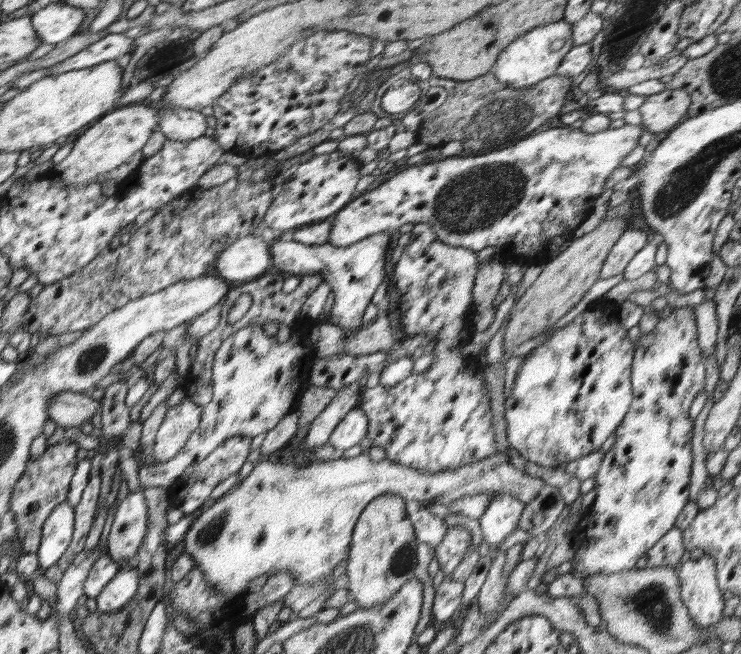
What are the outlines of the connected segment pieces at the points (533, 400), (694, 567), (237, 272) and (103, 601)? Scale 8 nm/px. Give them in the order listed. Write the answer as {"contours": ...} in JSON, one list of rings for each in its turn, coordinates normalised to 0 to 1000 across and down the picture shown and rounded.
{"contours":[[[[811,460],[806,462],[799,469],[795,469],[788,477],[784,477],[772,489],[760,498],[758,502],[749,506],[749,509],[738,517],[726,532],[717,535],[704,552],[702,566],[696,573],[691,599],[688,606],[682,612],[682,647],[684,654],[684,674],[690,685],[695,685],[704,700],[721,709],[729,713],[756,714],[762,713],[771,703],[777,703],[784,697],[791,697],[798,691],[807,690],[810,682],[830,664],[831,656],[837,651],[839,639],[848,630],[848,621],[853,615],[853,590],[850,590],[850,566],[853,560],[856,544],[856,528],[857,524],[849,518],[846,506],[843,505],[835,491],[837,483],[837,463],[830,460]]],[[[950,849],[942,856],[928,856],[912,869],[912,879],[918,891],[918,914],[926,925],[928,942],[937,951],[939,960],[961,960],[972,948],[977,948],[974,940],[978,917],[976,902],[969,896],[966,856]]],[[[352,361],[321,364],[294,390],[290,419],[308,431],[337,431],[368,411],[363,373]]],[[[182,869],[159,873],[128,914],[132,928],[130,936],[151,939],[167,933],[169,924],[185,907],[186,894],[188,878]]]]}

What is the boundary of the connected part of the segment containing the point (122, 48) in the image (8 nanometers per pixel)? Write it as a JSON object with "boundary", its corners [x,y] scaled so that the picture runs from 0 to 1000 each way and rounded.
{"boundary":[[[144,52],[115,76],[104,80],[99,87],[78,99],[72,99],[65,107],[67,115],[76,115],[76,112],[85,113],[100,107],[111,107],[111,104],[124,104],[130,98],[138,98],[138,95],[148,92],[158,93],[178,72],[179,64],[182,63],[171,58],[169,52]]]}

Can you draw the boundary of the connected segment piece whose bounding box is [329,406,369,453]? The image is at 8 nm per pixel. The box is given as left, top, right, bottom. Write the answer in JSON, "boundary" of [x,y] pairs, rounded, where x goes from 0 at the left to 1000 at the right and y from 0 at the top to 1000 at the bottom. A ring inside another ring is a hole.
{"boundary":[[[483,621],[478,622],[451,654],[444,667],[444,677],[460,693],[480,682],[495,665],[498,642],[491,628]]]}

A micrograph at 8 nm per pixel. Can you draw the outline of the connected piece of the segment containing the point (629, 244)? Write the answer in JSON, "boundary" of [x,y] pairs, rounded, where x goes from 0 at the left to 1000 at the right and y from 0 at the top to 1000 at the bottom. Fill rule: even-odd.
{"boundary":[[[846,349],[823,381],[814,401],[810,427],[823,427],[839,420],[853,393],[873,372],[879,358],[865,350]]]}

